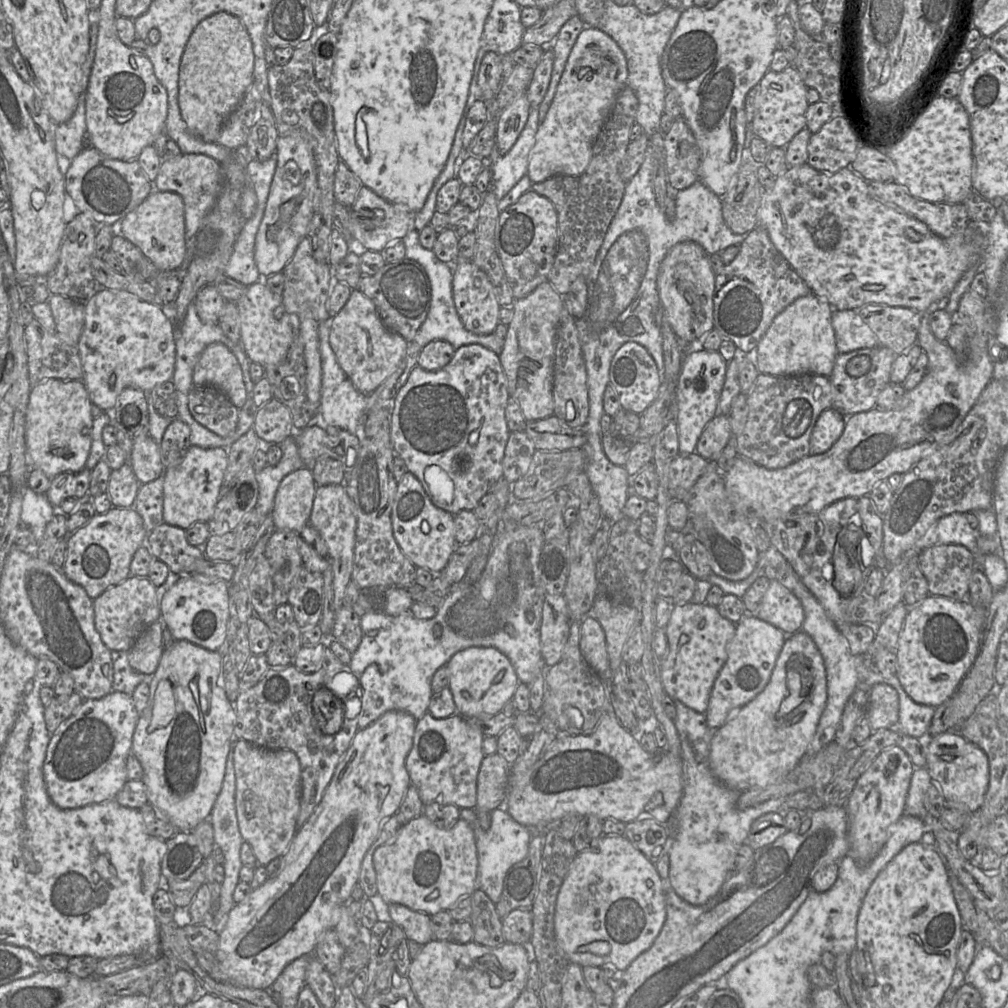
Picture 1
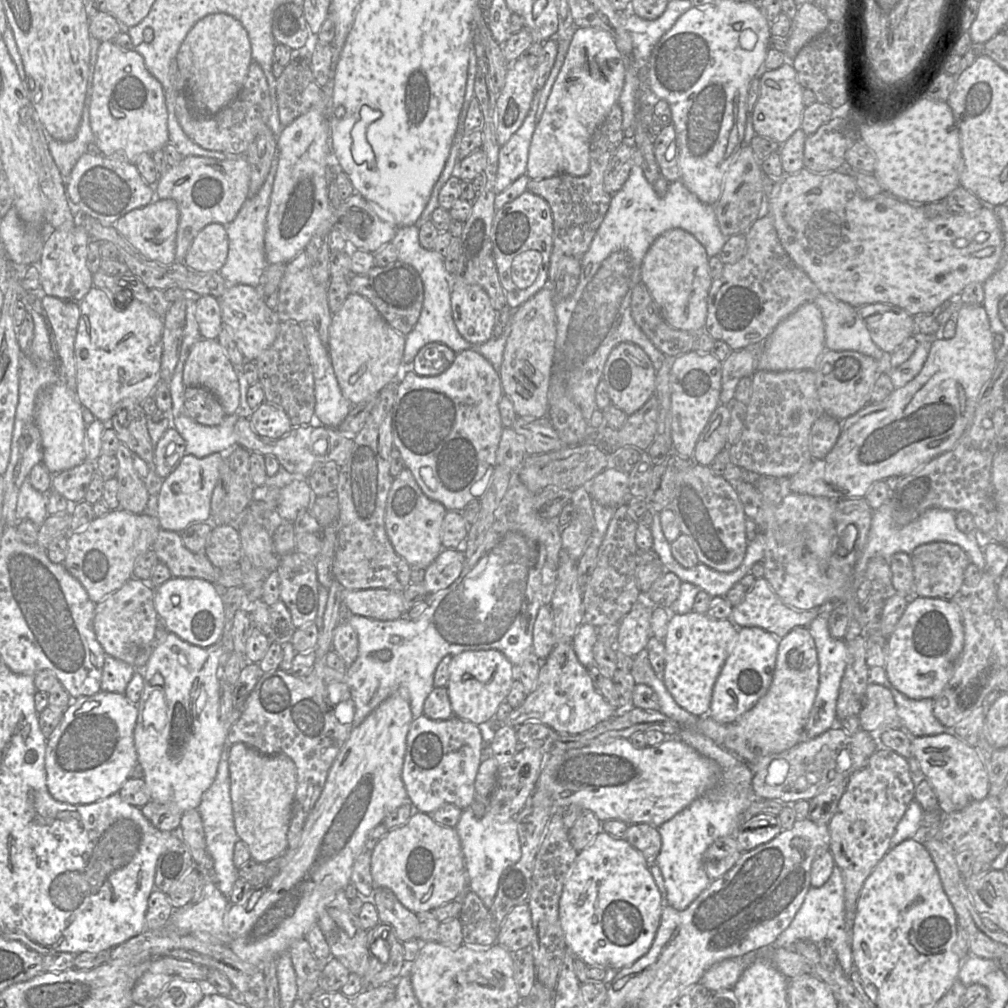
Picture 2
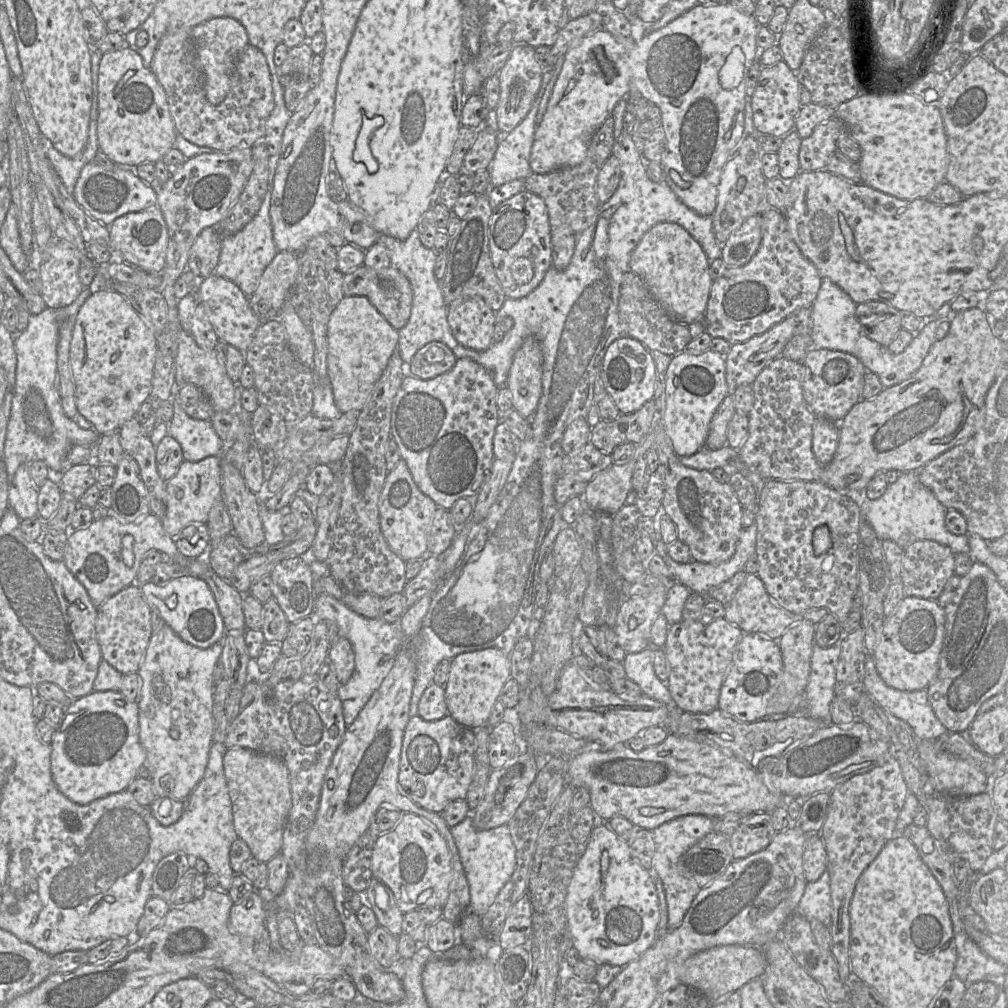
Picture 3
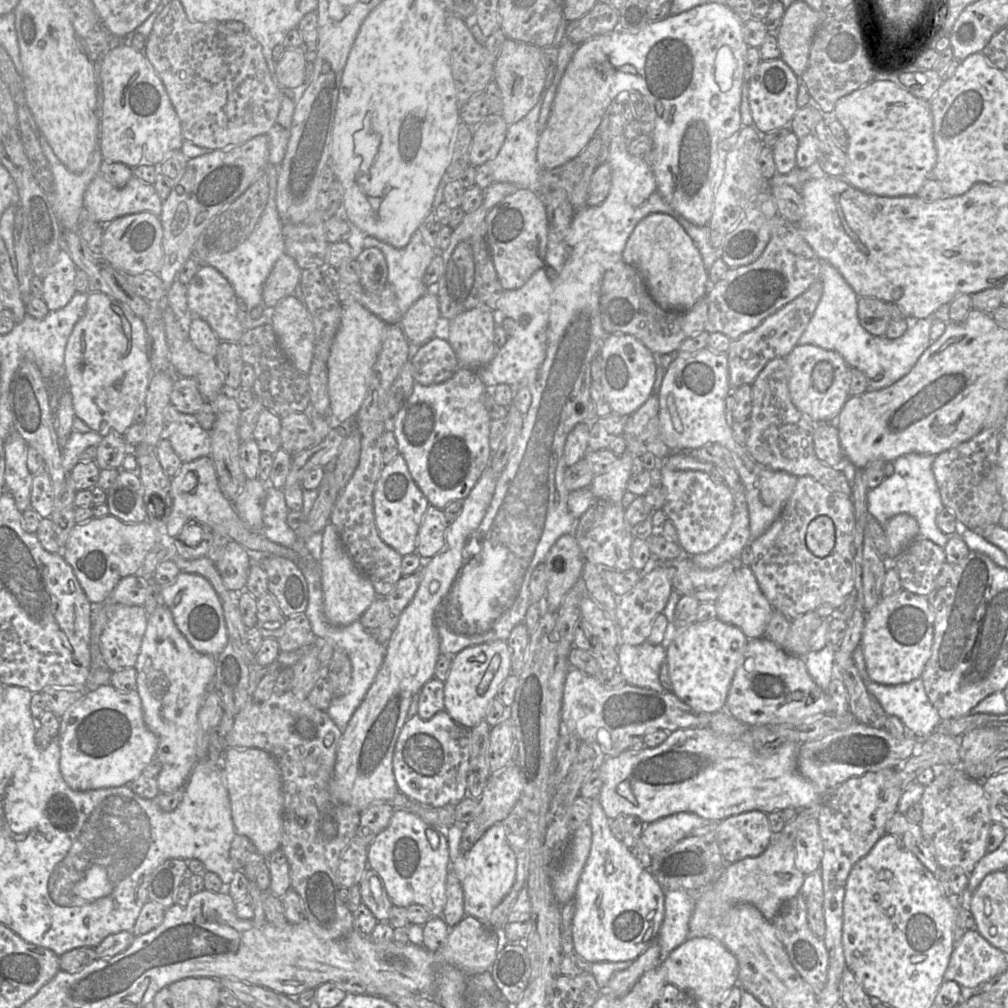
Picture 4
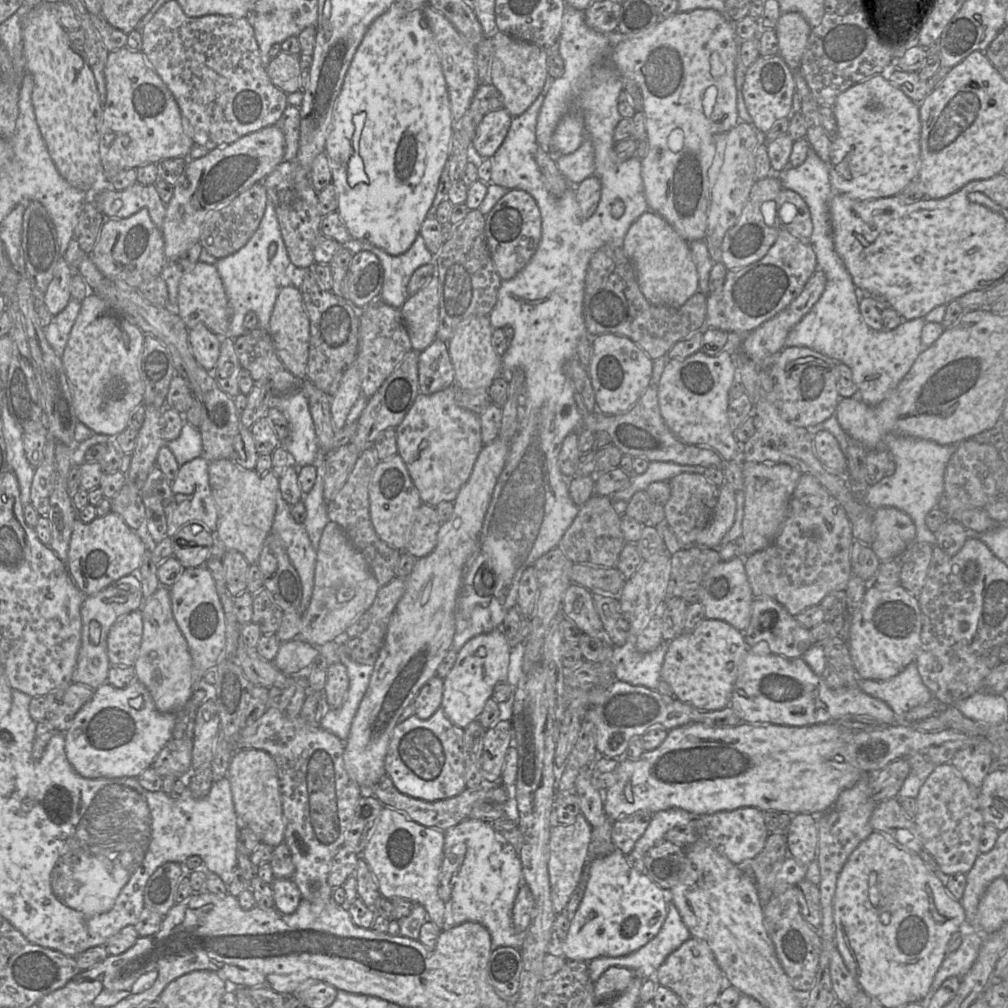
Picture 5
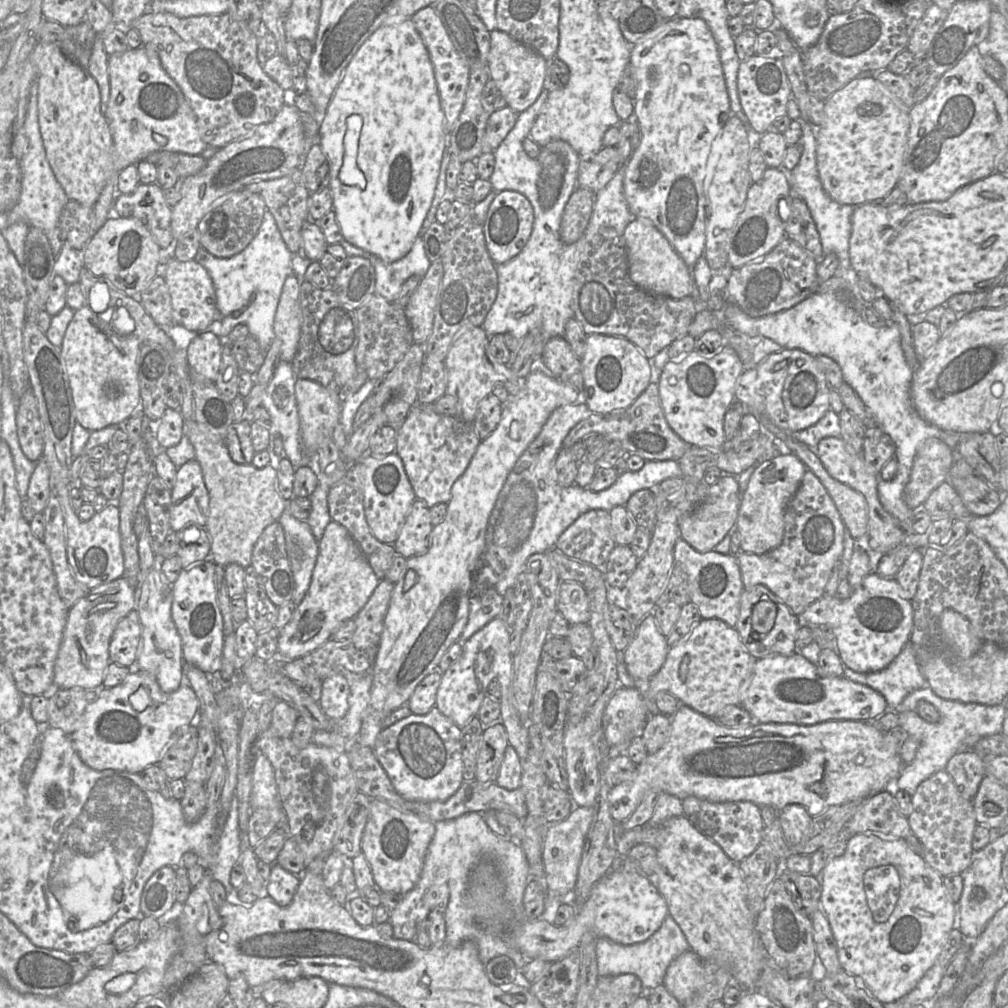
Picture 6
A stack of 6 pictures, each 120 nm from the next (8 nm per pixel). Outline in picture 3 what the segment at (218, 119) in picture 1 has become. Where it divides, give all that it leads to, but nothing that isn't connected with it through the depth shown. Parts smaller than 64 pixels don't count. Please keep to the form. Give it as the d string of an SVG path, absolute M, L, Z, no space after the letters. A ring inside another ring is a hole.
M214 17L192 28L190 32L198 66L202 72L206 98L212 105L221 104L231 89L231 74L249 43L245 27L231 17Z

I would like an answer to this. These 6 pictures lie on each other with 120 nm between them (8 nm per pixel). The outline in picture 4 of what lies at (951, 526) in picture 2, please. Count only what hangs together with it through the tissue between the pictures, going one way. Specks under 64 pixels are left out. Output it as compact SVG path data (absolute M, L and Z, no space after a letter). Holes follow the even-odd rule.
M918 453L899 456L894 461L894 474L886 477L879 486L868 491L867 509L869 514L882 525L897 514L911 515L918 523L919 537L931 540L944 548L949 536L944 534L936 524L936 516L944 505L932 471L934 459L935 455Z

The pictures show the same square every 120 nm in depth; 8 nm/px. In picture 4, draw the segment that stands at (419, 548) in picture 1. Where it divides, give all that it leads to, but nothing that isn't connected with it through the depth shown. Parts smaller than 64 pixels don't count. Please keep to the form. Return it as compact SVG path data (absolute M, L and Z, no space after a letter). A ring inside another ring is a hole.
M400 453L383 467L373 493L375 524L382 541L397 551L401 556L416 553L417 535L422 518L430 506L427 498L413 480L404 457Z

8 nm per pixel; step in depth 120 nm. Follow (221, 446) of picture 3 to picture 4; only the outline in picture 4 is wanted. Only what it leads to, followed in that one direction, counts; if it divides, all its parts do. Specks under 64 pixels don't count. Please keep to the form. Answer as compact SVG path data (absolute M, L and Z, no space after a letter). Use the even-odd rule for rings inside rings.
M179 413L172 433L166 433L163 437L169 439L182 463L210 456L210 434L199 425L194 415Z

